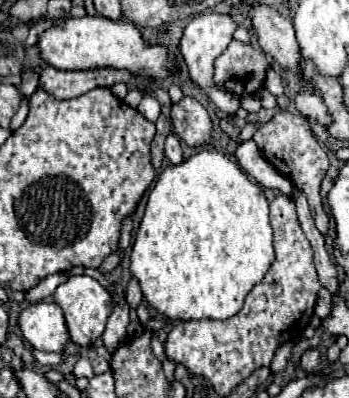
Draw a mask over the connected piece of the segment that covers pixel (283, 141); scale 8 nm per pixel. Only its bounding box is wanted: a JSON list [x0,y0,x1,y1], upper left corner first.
[253,110,329,236]

